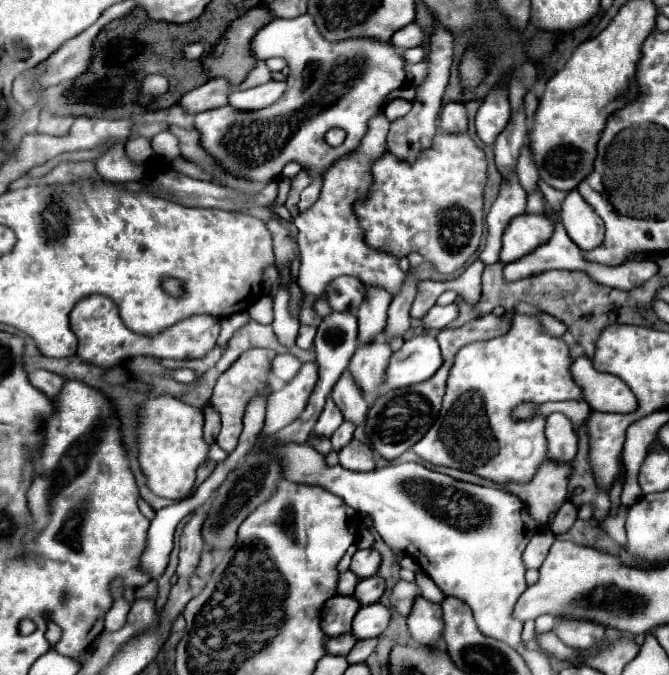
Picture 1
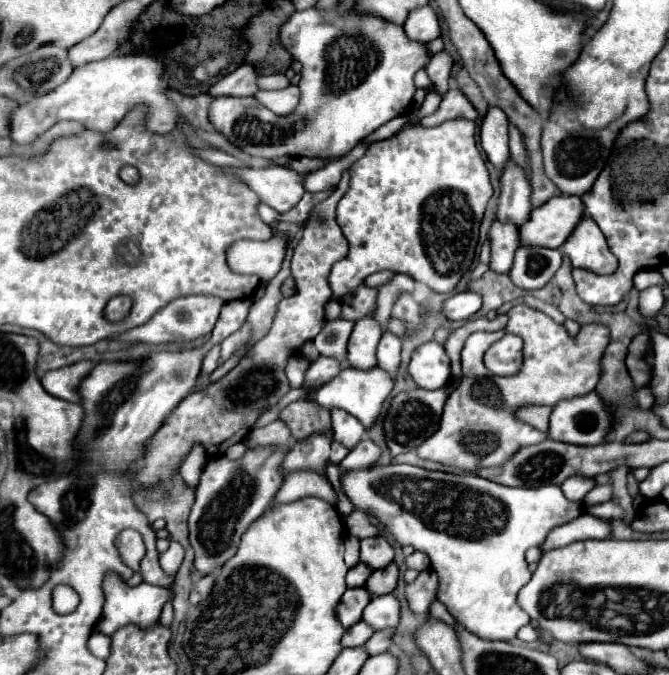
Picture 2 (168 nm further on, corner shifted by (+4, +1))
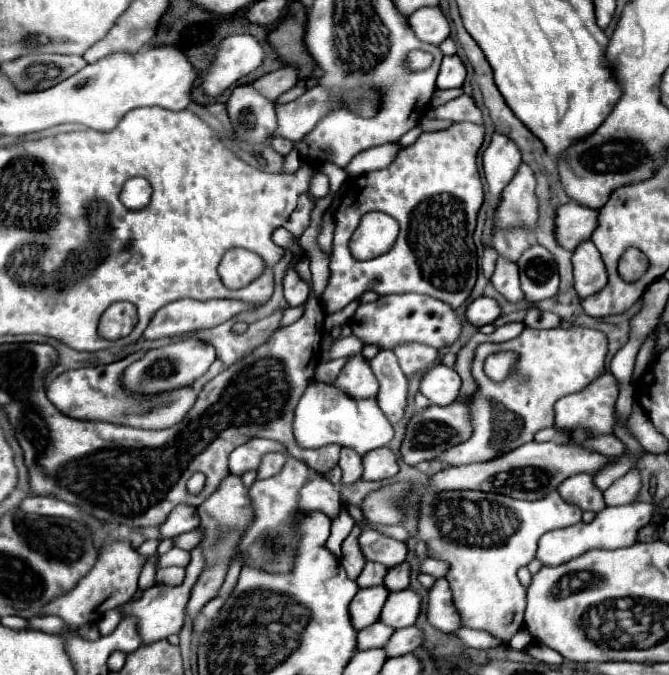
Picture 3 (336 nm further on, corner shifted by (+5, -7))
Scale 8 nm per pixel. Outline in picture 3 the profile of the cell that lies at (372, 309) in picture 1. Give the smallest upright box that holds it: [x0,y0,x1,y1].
[331,356,379,400]

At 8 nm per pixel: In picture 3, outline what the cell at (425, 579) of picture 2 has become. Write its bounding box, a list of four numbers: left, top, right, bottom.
[427,578,463,632]

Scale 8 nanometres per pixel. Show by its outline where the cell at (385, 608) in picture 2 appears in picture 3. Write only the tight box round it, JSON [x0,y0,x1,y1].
[381,588,421,628]

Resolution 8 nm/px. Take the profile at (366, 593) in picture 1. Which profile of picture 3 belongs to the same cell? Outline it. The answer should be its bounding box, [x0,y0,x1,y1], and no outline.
[385,562,411,590]

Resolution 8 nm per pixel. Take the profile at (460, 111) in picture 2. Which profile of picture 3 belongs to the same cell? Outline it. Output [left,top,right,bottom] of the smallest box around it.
[435,94,483,124]

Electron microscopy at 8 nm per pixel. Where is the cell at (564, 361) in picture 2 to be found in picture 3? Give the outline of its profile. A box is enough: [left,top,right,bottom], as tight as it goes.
[443,326,607,466]

